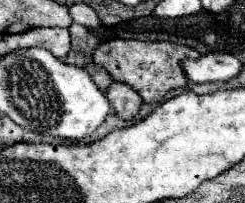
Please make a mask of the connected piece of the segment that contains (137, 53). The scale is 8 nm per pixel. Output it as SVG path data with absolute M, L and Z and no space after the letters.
M114 38L114 40L102 42L94 50L92 58L96 64L104 66L116 82L122 82L134 88L146 104L158 106L168 92L176 92L178 88L180 90L188 88L190 80L186 72L182 70L182 60L200 58L200 56L202 56L200 52L182 44L174 44L174 42L142 42L142 40Z

